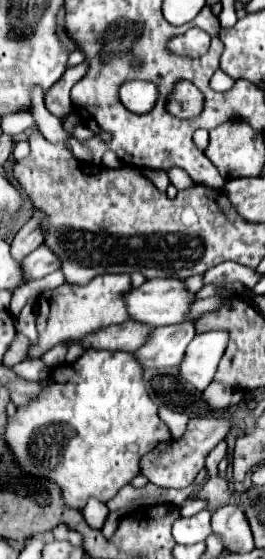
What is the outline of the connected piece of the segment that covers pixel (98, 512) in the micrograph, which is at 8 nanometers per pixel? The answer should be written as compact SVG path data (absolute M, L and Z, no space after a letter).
M89 500L85 510L83 510L83 516L85 516L85 520L87 520L87 524L91 528L101 530L105 520L107 520L107 516L109 516L109 508L103 502L99 502L99 500Z

